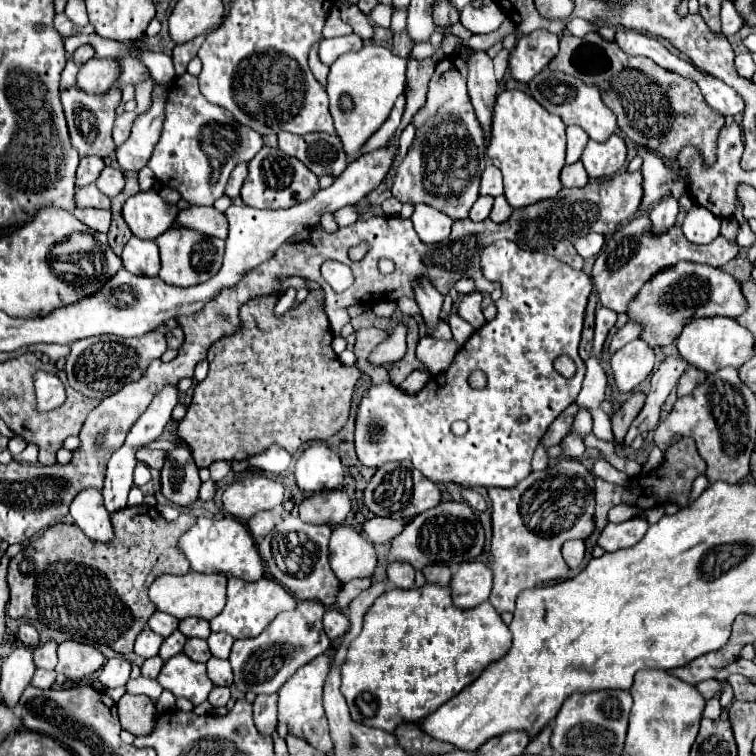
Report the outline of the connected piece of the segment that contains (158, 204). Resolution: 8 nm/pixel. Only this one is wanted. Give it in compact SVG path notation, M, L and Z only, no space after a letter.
M147 191L129 197L121 213L135 237L153 241L173 225L177 211L175 205L167 205L155 191Z

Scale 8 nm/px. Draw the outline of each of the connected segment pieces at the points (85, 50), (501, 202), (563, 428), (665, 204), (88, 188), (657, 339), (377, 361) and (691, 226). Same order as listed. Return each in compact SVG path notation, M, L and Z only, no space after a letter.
M83 45L83 47L79 47L73 55L71 55L71 59L75 61L75 65L85 65L91 57L95 55L95 51L93 51L93 47L89 47L89 45Z
M503 195L495 197L495 205L493 205L493 211L491 211L491 215L489 215L489 217L491 217L493 221L501 223L501 221L505 221L511 213L513 213L513 207L505 201L505 197L503 197Z
M573 403L571 407L567 407L567 409L553 421L553 425L549 425L549 429L545 431L545 435L541 437L541 445L543 445L543 447L559 445L559 441L561 441L561 439L567 435L567 431L571 429L571 423L573 423L577 411L579 411L579 407L577 407L575 403Z
M665 197L661 199L651 211L649 211L649 219L651 219L651 233L653 235L663 235L667 233L673 225L675 225L675 217L679 213L679 205L675 197Z
M85 185L79 187L75 193L75 207L99 207L99 209L109 209L111 199L103 195L95 185Z
M681 261L675 267L659 271L641 287L639 295L627 307L627 317L643 327L639 339L655 349L671 345L679 337L681 329L697 317L737 317L743 311L745 299L737 279L733 279L729 273L723 273L719 267Z
M397 325L391 331L389 341L383 341L381 345L377 345L377 349L373 349L373 353L369 355L369 363L375 365L375 367L383 367L383 365L389 365L389 363L403 359L405 351L407 351L405 335L407 335L407 327Z
M693 205L683 221L685 237L697 245L707 245L709 241L717 239L719 227L721 227L721 219L709 213L707 209L701 209L701 205Z

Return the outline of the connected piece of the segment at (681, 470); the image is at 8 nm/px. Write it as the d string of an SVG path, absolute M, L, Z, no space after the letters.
M683 437L679 443L671 445L665 453L663 453L663 461L655 471L649 473L641 473L633 479L629 479L627 485L613 485L603 481L601 477L595 477L595 493L597 493L597 505L595 505L595 529L601 531L605 529L607 521L607 513L611 507L615 505L633 505L641 511L649 511L655 509L659 505L665 503L677 503L681 509L689 505L689 493L691 493L691 485L695 481L697 475L705 473L705 461L701 459L701 455L697 453L697 445L691 437Z

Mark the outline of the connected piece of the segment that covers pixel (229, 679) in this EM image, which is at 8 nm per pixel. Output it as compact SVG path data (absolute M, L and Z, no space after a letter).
M211 657L207 661L207 675L213 681L213 685L231 685L233 683L233 673L231 673L231 665L227 659L217 659Z

